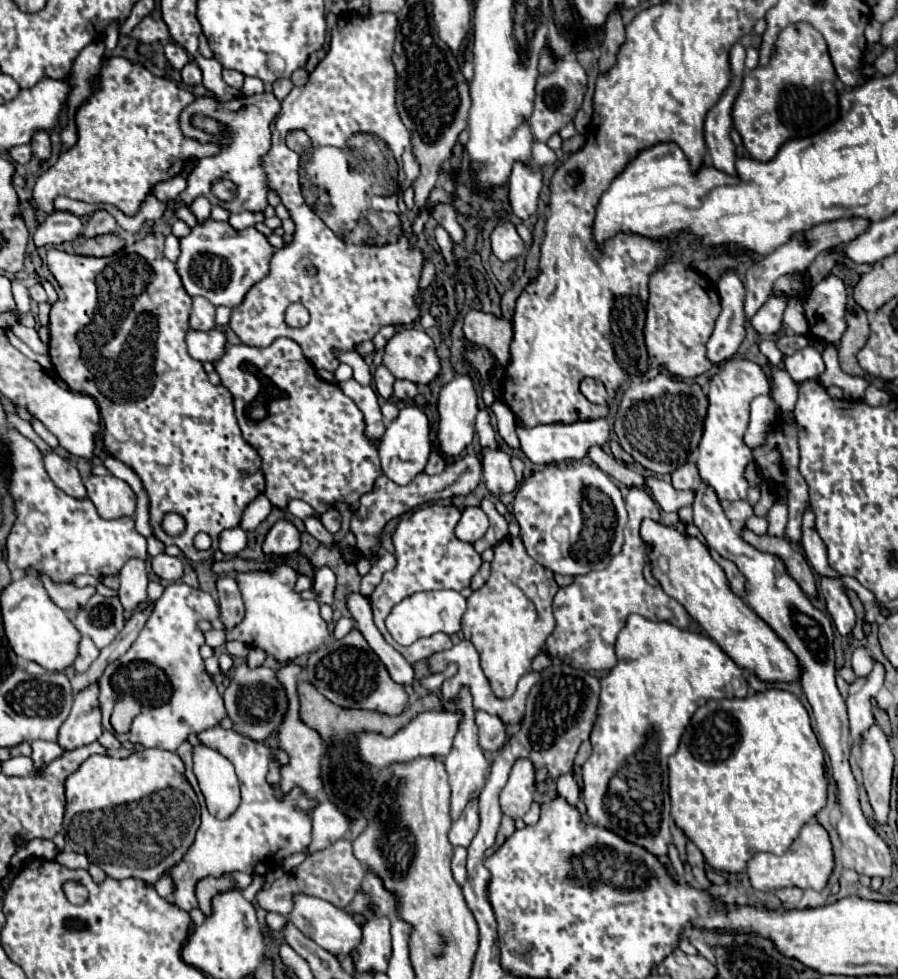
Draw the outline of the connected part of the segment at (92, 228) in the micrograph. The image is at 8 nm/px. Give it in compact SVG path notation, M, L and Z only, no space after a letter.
M99 210L99 212L95 212L95 214L89 218L83 236L85 236L85 238L95 238L95 236L101 236L101 234L111 234L115 228L117 228L115 218L113 218L111 214Z

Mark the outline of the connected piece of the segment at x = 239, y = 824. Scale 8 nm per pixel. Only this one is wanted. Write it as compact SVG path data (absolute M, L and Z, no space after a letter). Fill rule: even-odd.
M213 726L213 728L205 730L205 732L201 732L199 740L205 746L217 750L219 754L223 754L225 758L229 758L233 762L233 766L235 766L235 770L239 774L239 782L243 786L243 800L241 800L241 806L237 808L237 812L233 816L229 816L227 820L213 818L209 814L209 810L205 808L203 800L201 800L201 810L203 812L201 812L201 826L197 830L197 836L195 836L191 848L187 850L187 854L171 870L167 870L167 876L171 878L173 888L175 888L173 890L173 902L181 910L187 910L187 912L193 910L193 908L199 908L197 898L195 898L195 886L197 886L197 882L201 878L205 878L205 876L219 878L219 876L231 874L231 872L247 872L251 876L253 874L263 876L269 870L277 868L285 856L303 852L309 846L309 842L311 842L311 814L309 814L309 810L313 810L319 804L319 800L307 798L301 788L291 788L283 798L277 798L281 794L281 790L267 782L267 770L269 770L271 758L275 758L275 762L279 762L279 766L285 766L289 762L289 756L287 756L285 750L269 748L269 746L265 746L261 742L253 742L253 740L249 740L245 736L239 736L233 730L223 730L221 726Z

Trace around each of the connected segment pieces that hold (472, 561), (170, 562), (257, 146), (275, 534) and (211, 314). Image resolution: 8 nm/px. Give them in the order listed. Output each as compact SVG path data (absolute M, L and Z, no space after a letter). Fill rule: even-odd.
M426 504L423 508L417 508L409 516L401 518L395 532L393 532L393 544L395 544L396 566L387 572L381 580L381 584L371 592L369 602L373 608L375 624L385 636L385 640L403 654L403 658L409 664L417 664L427 660L432 654L449 649L446 648L446 641L452 641L450 636L443 632L438 632L431 637L421 638L410 646L399 646L393 636L385 628L385 618L389 616L391 608L399 604L403 598L409 598L411 594L417 594L421 590L443 590L443 588L453 588L453 590L463 590L469 586L473 574L481 566L481 556L475 552L473 544L461 542L455 536L455 526L461 518L461 512L455 506L439 506L439 504Z
M159 554L153 558L153 572L163 580L177 582L183 576L183 564L179 558L173 558L169 554Z
M269 92L255 94L255 96L239 96L239 98L233 98L233 100L227 100L227 102L219 102L215 98L197 98L191 106L187 106L179 116L183 136L195 138L200 143L211 142L213 138L205 132L193 128L189 120L191 120L193 114L215 114L221 122L225 122L229 126L229 148L225 148L215 158L201 158L197 162L197 166L193 168L193 172L187 178L187 188L181 192L181 200L189 206L197 196L203 194L213 202L213 206L223 206L231 214L245 212L245 210L263 212L265 206L267 206L267 184L265 184L265 172L261 168L261 158L271 148L269 124L277 116L279 108L281 108L281 102ZM219 178L227 178L227 180L235 182L235 186L237 186L237 198L229 204L215 200L215 196L211 194L211 184Z
M279 520L267 532L263 542L263 552L267 556L287 556L299 550L299 532L289 520Z
M195 298L191 310L191 328L193 330L213 330L215 328L215 306L207 298Z

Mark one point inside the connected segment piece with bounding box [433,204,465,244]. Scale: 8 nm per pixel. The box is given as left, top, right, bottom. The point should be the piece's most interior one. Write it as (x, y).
(447, 217)

